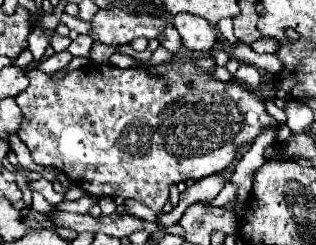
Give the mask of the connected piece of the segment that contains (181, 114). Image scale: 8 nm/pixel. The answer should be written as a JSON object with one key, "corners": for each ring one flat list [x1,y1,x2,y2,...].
{"corners":[[182,49,182,53,178,53,178,57,184,57,184,63,168,61,166,65,160,65,154,71,146,71,146,69,118,69,118,67,112,67,112,65,96,65,96,63,92,63,92,65,80,67,76,71,68,71,66,77,56,83,56,87,54,87,54,83,50,81,50,77,46,73,42,73,40,69,32,69,28,73,28,79,30,79,28,89,22,91,20,95,16,95,16,103,20,105,20,109,24,113,22,129,18,131,20,141,30,149,34,163,44,165,44,167,52,165,52,167,64,171,68,175,68,179,72,183,76,183,78,187,82,187,86,193,96,195,96,197,102,197,102,195,104,197,116,197,116,195,132,197,132,199,138,199,140,203,144,203,146,207,150,207,152,211,160,213,164,203,166,203,166,199,168,199,168,185,186,181,190,177,192,179,202,179,202,177,208,177,212,173,228,169,240,157,240,151,244,151,244,147,250,145,264,129,268,129,268,127,278,129,280,127,280,123,266,111,264,103,254,93,250,93,248,89,244,89,236,81,220,83,220,81,216,81,216,79,212,79,208,75,208,69,214,67,214,61,208,57,208,53,198,53,198,57,194,57,192,51]]}

